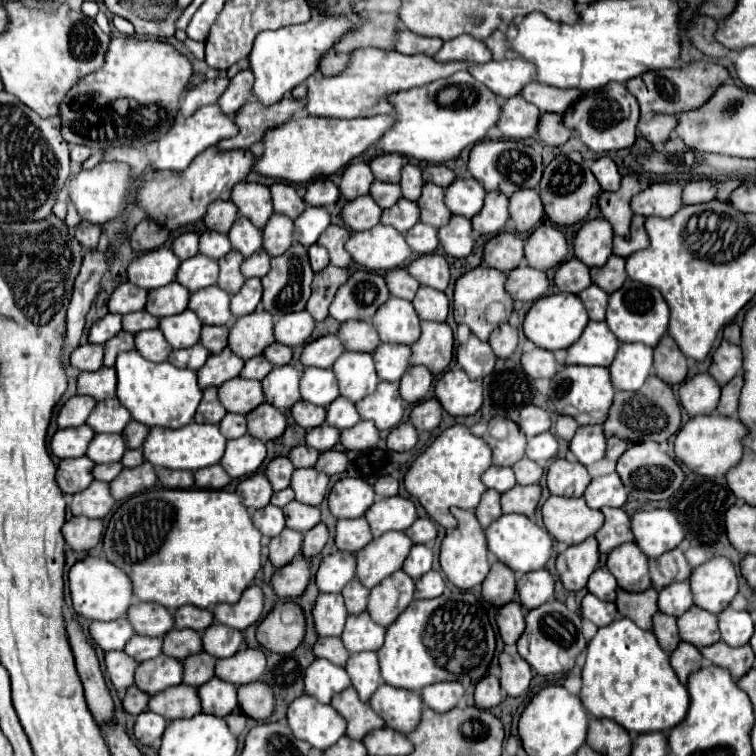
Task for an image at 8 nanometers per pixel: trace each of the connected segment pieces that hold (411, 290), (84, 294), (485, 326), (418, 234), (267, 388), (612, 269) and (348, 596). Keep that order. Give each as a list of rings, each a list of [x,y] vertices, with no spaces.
[[[406,268],[390,270],[386,274],[386,282],[388,282],[390,294],[396,298],[404,298],[404,300],[412,300],[416,296],[416,290],[420,288],[420,282],[412,278]]]
[[[104,250],[86,252],[66,312],[66,330],[64,330],[64,346],[62,346],[62,362],[66,368],[70,368],[70,354],[80,346],[88,308],[100,290],[100,280],[106,270],[108,270],[108,262]]]
[[[478,266],[468,270],[456,280],[454,286],[454,318],[458,324],[466,324],[480,340],[488,340],[494,328],[500,324],[508,322],[508,318],[514,312],[514,300],[508,296],[504,284],[506,284],[506,274],[490,268],[490,266]]]
[[[418,222],[414,228],[410,228],[410,232],[406,234],[406,240],[414,254],[418,254],[418,256],[432,254],[438,248],[438,230],[428,224]]]
[[[274,366],[274,370],[262,380],[266,402],[290,410],[300,400],[300,372],[294,366]]]
[[[610,256],[608,262],[602,268],[592,268],[590,276],[592,276],[592,282],[596,286],[600,286],[604,292],[612,294],[628,278],[628,274],[626,274],[626,260],[620,258],[620,256]]]
[[[352,580],[344,590],[342,590],[342,596],[346,600],[346,608],[350,614],[360,614],[366,610],[368,606],[368,596],[370,596],[370,590],[366,586],[360,584],[360,580]]]

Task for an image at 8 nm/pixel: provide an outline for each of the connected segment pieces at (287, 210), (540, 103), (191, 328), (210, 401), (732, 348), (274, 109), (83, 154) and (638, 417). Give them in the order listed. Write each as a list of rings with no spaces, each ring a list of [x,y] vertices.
[[[272,184],[272,202],[274,202],[274,212],[278,214],[286,214],[292,220],[300,216],[300,212],[304,212],[306,204],[304,198],[298,196],[298,192],[294,190],[294,186],[290,184]]]
[[[538,82],[526,84],[526,88],[522,88],[520,92],[520,96],[536,104],[540,112],[556,112],[556,114],[562,114],[572,102],[576,102],[576,98],[580,98],[580,94],[582,92],[578,90],[560,90]]]
[[[184,310],[182,314],[168,316],[160,320],[160,330],[164,338],[172,344],[172,348],[188,348],[200,340],[202,322],[192,310]]]
[[[206,388],[204,390],[204,398],[196,410],[194,420],[196,422],[212,422],[218,424],[222,420],[222,416],[226,414],[226,408],[220,404],[218,400],[218,388]]]
[[[722,340],[722,344],[716,348],[710,364],[710,374],[724,386],[732,376],[736,376],[742,370],[742,348],[736,344],[730,344]]]
[[[286,96],[282,102],[276,102],[268,108],[258,102],[246,102],[234,116],[238,124],[238,136],[218,142],[220,150],[240,150],[248,148],[254,142],[260,142],[268,128],[276,128],[292,118],[292,114],[302,106],[302,102]]]
[[[72,146],[70,148],[70,160],[72,162],[84,162],[90,158],[90,154],[92,154],[92,150],[88,146]]]
[[[650,374],[638,392],[616,392],[608,420],[602,424],[606,436],[620,436],[630,442],[666,442],[680,428],[680,404],[674,392],[656,374]]]

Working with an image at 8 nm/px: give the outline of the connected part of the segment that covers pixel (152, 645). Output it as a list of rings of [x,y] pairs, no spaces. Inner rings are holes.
[[[132,636],[132,640],[126,644],[124,652],[132,656],[136,662],[146,662],[162,654],[162,638],[150,638],[150,636]]]

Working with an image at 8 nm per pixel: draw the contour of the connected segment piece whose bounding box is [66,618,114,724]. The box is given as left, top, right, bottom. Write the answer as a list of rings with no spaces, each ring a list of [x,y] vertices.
[[[68,618],[66,632],[68,632],[70,648],[76,658],[76,668],[78,668],[80,680],[84,684],[84,696],[86,696],[88,708],[94,714],[94,718],[98,720],[98,724],[108,722],[114,716],[114,704],[112,704],[108,686],[104,682],[98,656],[96,656],[92,644],[88,642],[86,634],[82,632],[82,626],[78,620]]]

